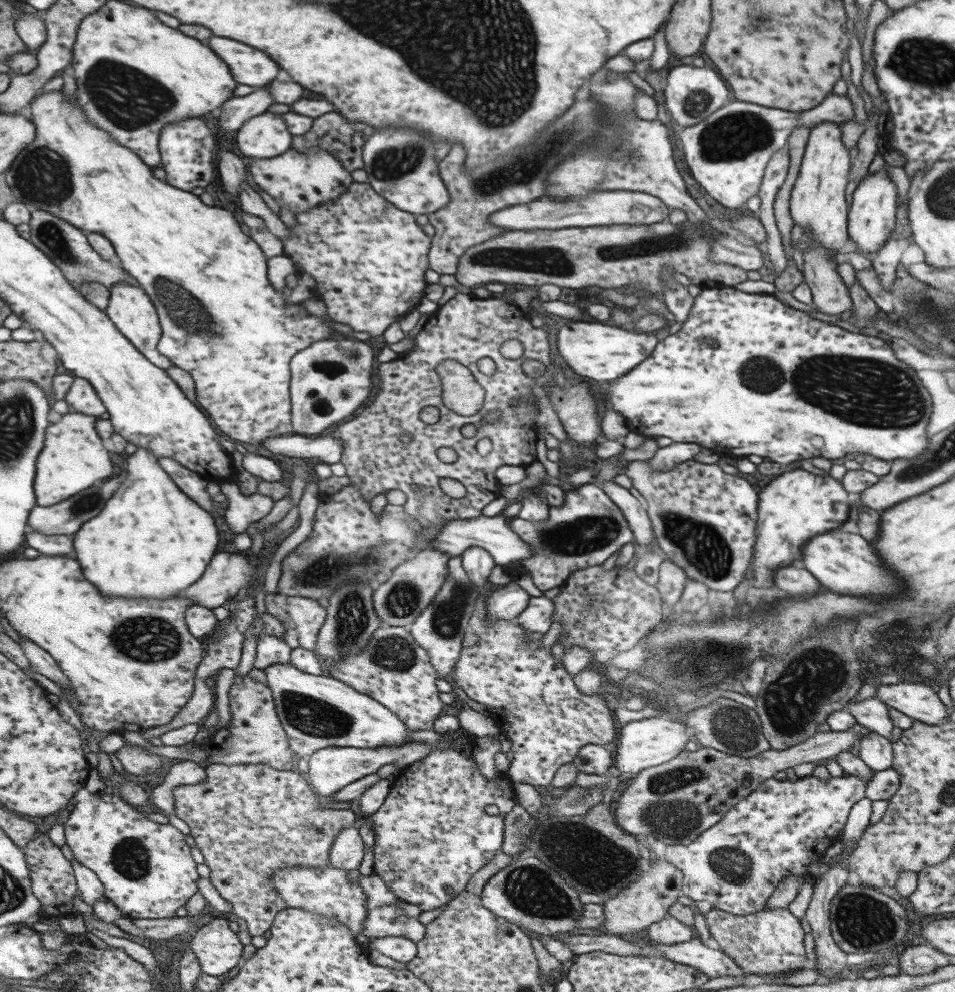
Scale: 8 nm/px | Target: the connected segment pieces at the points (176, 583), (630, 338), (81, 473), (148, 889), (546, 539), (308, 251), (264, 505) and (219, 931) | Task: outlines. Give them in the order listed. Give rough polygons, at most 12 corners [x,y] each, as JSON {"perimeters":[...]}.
{"perimeters":[[[147,447],[75,536],[109,598],[165,601],[205,575],[215,518]],[[567,321],[555,344],[565,370],[624,377],[655,346],[606,322]],[[97,416],[53,423],[36,476],[53,506],[113,474]],[[82,789],[64,824],[79,863],[133,919],[199,892],[185,834]],[[595,483],[545,520],[509,520],[527,559],[505,566],[543,592],[600,565],[632,532]],[[373,185],[295,215],[283,254],[373,338],[423,296],[430,237]],[[235,480],[219,486],[229,502],[224,518],[245,533],[276,507],[259,492],[241,494]],[[213,918],[190,939],[203,972],[240,966],[243,942],[229,921]]]}

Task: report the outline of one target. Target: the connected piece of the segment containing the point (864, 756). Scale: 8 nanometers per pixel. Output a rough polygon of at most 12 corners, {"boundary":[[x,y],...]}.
{"boundary":[[869,731],[858,757],[873,771],[890,768],[892,743]]}

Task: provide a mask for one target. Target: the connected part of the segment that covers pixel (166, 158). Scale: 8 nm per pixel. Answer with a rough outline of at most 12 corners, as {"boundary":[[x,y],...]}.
{"boundary":[[205,119],[169,124],[159,145],[165,181],[213,182],[220,141]]}

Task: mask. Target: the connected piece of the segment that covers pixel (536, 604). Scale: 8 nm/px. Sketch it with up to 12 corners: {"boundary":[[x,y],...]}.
{"boundary":[[529,597],[514,620],[528,632],[544,634],[551,626],[553,602]]}

